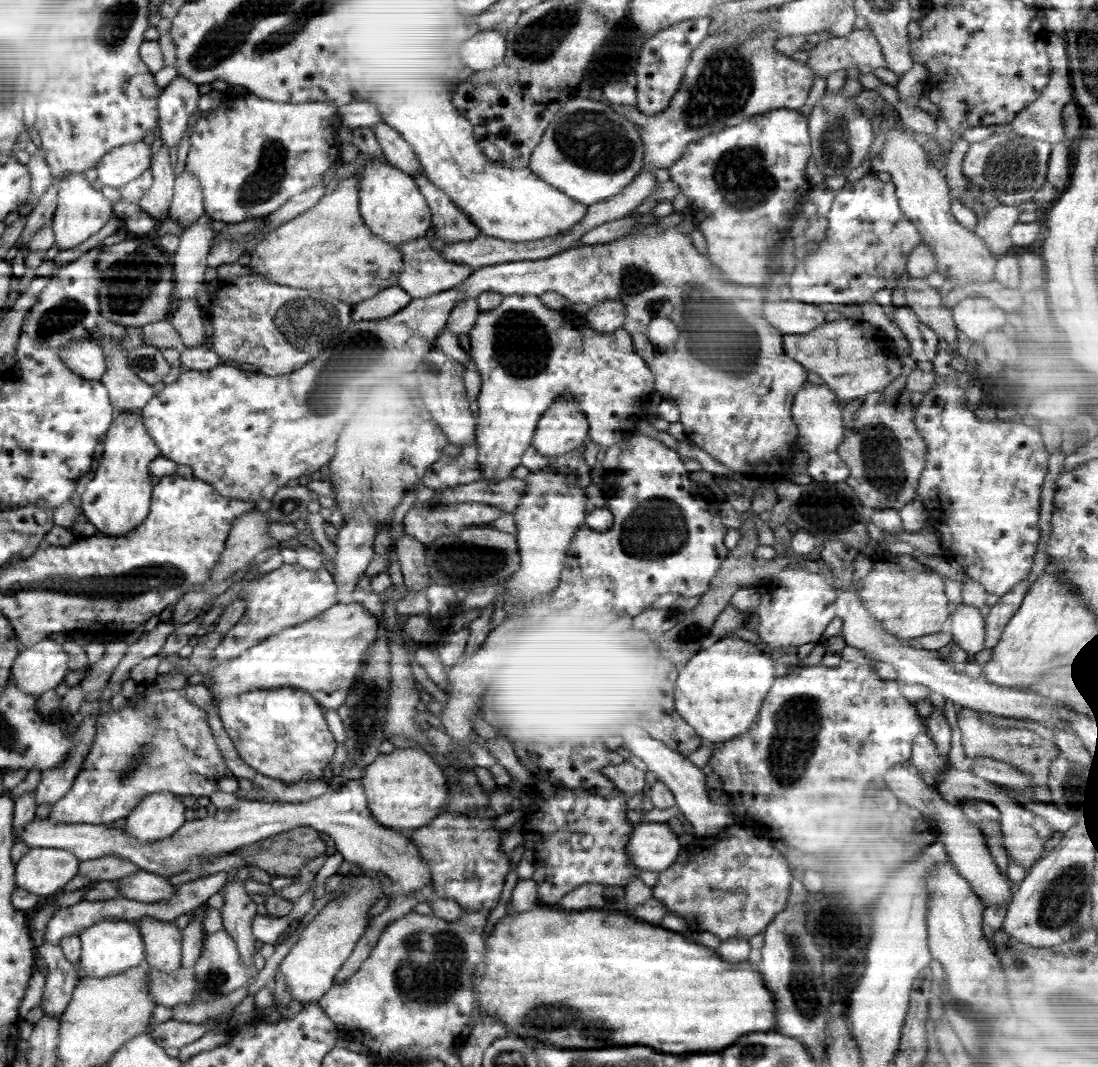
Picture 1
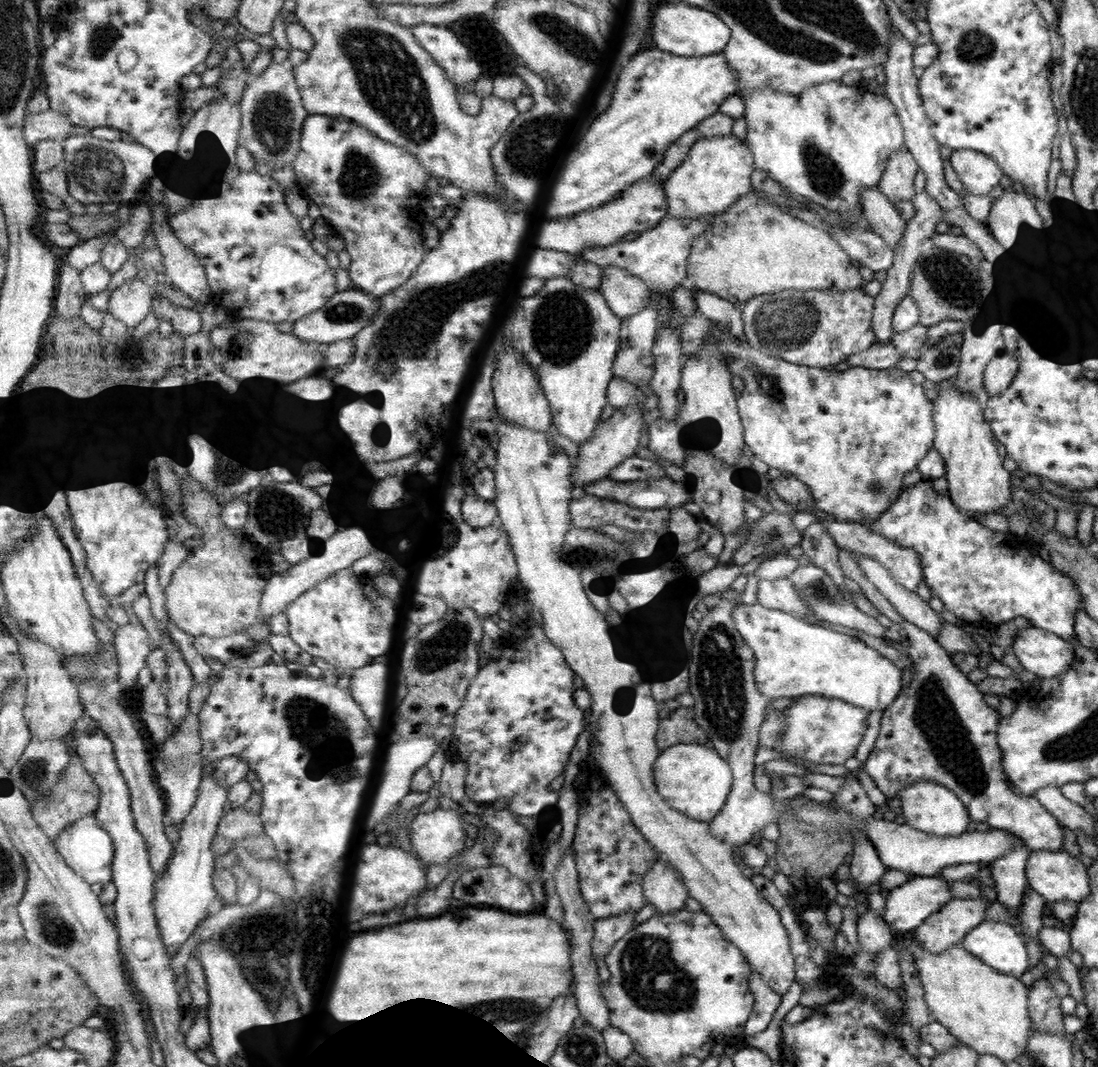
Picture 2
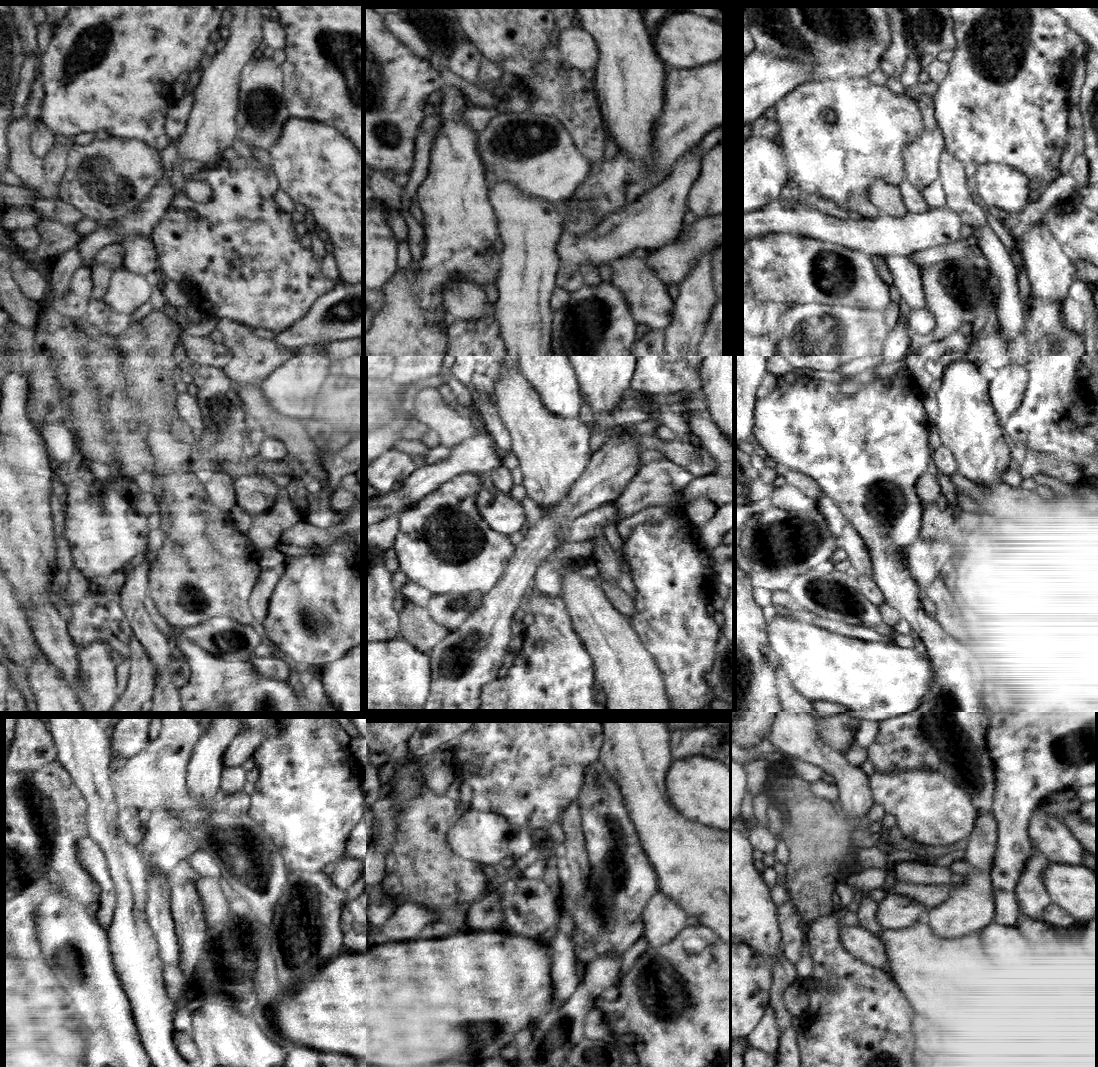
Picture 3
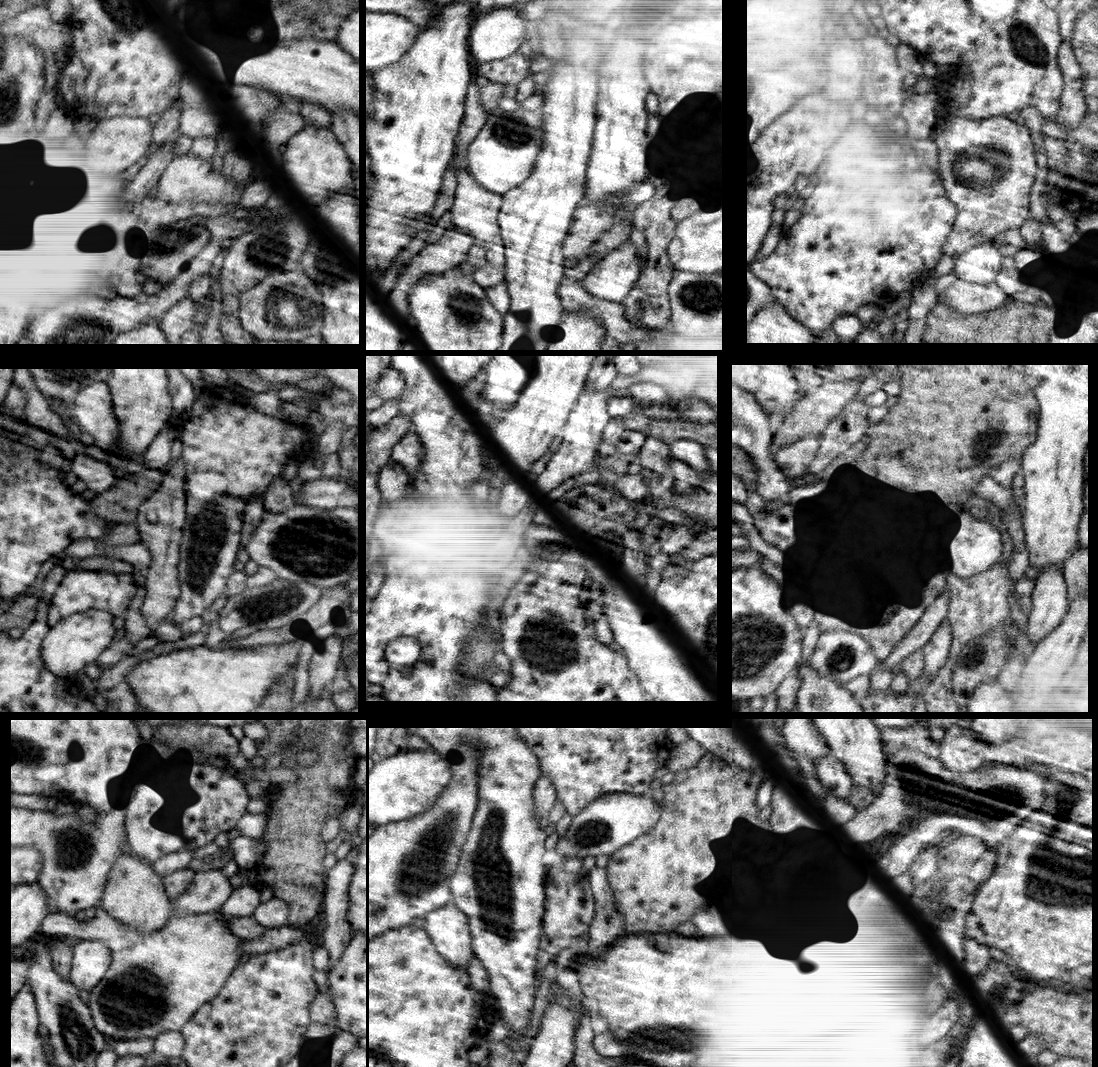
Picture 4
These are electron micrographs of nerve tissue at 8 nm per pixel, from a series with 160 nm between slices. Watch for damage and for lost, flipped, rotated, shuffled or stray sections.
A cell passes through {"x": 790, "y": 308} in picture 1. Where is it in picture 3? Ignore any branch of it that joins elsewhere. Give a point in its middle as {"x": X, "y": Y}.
{"x": 350, "y": 312}

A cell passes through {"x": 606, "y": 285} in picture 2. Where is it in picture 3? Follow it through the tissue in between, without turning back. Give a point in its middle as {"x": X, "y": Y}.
{"x": 648, "y": 300}

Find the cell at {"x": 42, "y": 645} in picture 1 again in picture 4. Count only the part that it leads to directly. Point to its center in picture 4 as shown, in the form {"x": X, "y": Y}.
{"x": 75, "y": 642}

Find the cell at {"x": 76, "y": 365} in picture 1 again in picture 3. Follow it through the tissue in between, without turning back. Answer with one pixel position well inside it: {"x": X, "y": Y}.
{"x": 1007, "y": 388}

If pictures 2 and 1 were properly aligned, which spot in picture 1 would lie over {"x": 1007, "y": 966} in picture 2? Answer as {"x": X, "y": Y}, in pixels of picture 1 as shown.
{"x": 88, "y": 967}

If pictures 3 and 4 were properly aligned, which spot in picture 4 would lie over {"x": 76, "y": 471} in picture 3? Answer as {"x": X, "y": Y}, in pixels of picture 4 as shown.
{"x": 999, "y": 485}

